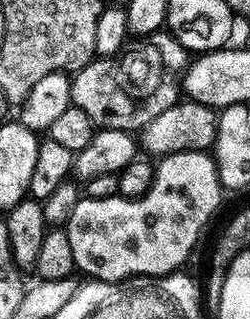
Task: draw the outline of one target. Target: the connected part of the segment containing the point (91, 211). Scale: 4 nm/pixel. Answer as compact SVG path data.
M180 151L169 153L157 162L154 182L142 197L105 197L96 199L79 196L72 215L66 220L65 231L68 244L72 246L74 268L79 274L87 273L87 278L96 281L125 281L135 277L163 277L179 272L190 257L202 228L210 221L210 216L222 205L224 190L218 181L218 169L214 166L213 156L203 151Z

